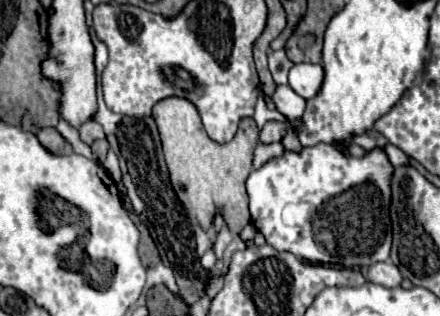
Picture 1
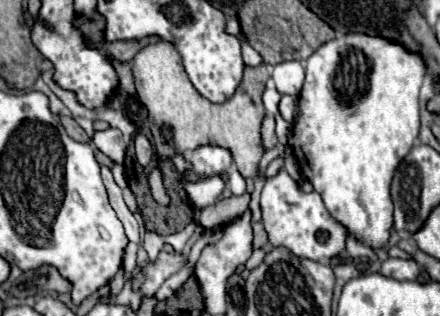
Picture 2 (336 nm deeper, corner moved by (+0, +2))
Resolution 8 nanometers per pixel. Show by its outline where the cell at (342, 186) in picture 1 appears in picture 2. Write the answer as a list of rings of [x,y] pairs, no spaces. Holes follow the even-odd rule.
[[[280,168],[276,176],[266,180],[260,198],[260,208],[262,224],[268,232],[268,242],[272,246],[286,246],[298,258],[308,260],[334,258],[346,250],[346,240],[350,236],[348,228],[330,216],[318,192],[304,192],[284,168]]]

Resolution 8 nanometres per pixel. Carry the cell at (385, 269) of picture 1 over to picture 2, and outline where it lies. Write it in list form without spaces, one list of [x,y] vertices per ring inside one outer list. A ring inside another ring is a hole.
[[[388,258],[382,262],[384,276],[394,280],[416,280],[420,274],[420,266],[414,260],[400,260],[400,258]]]

